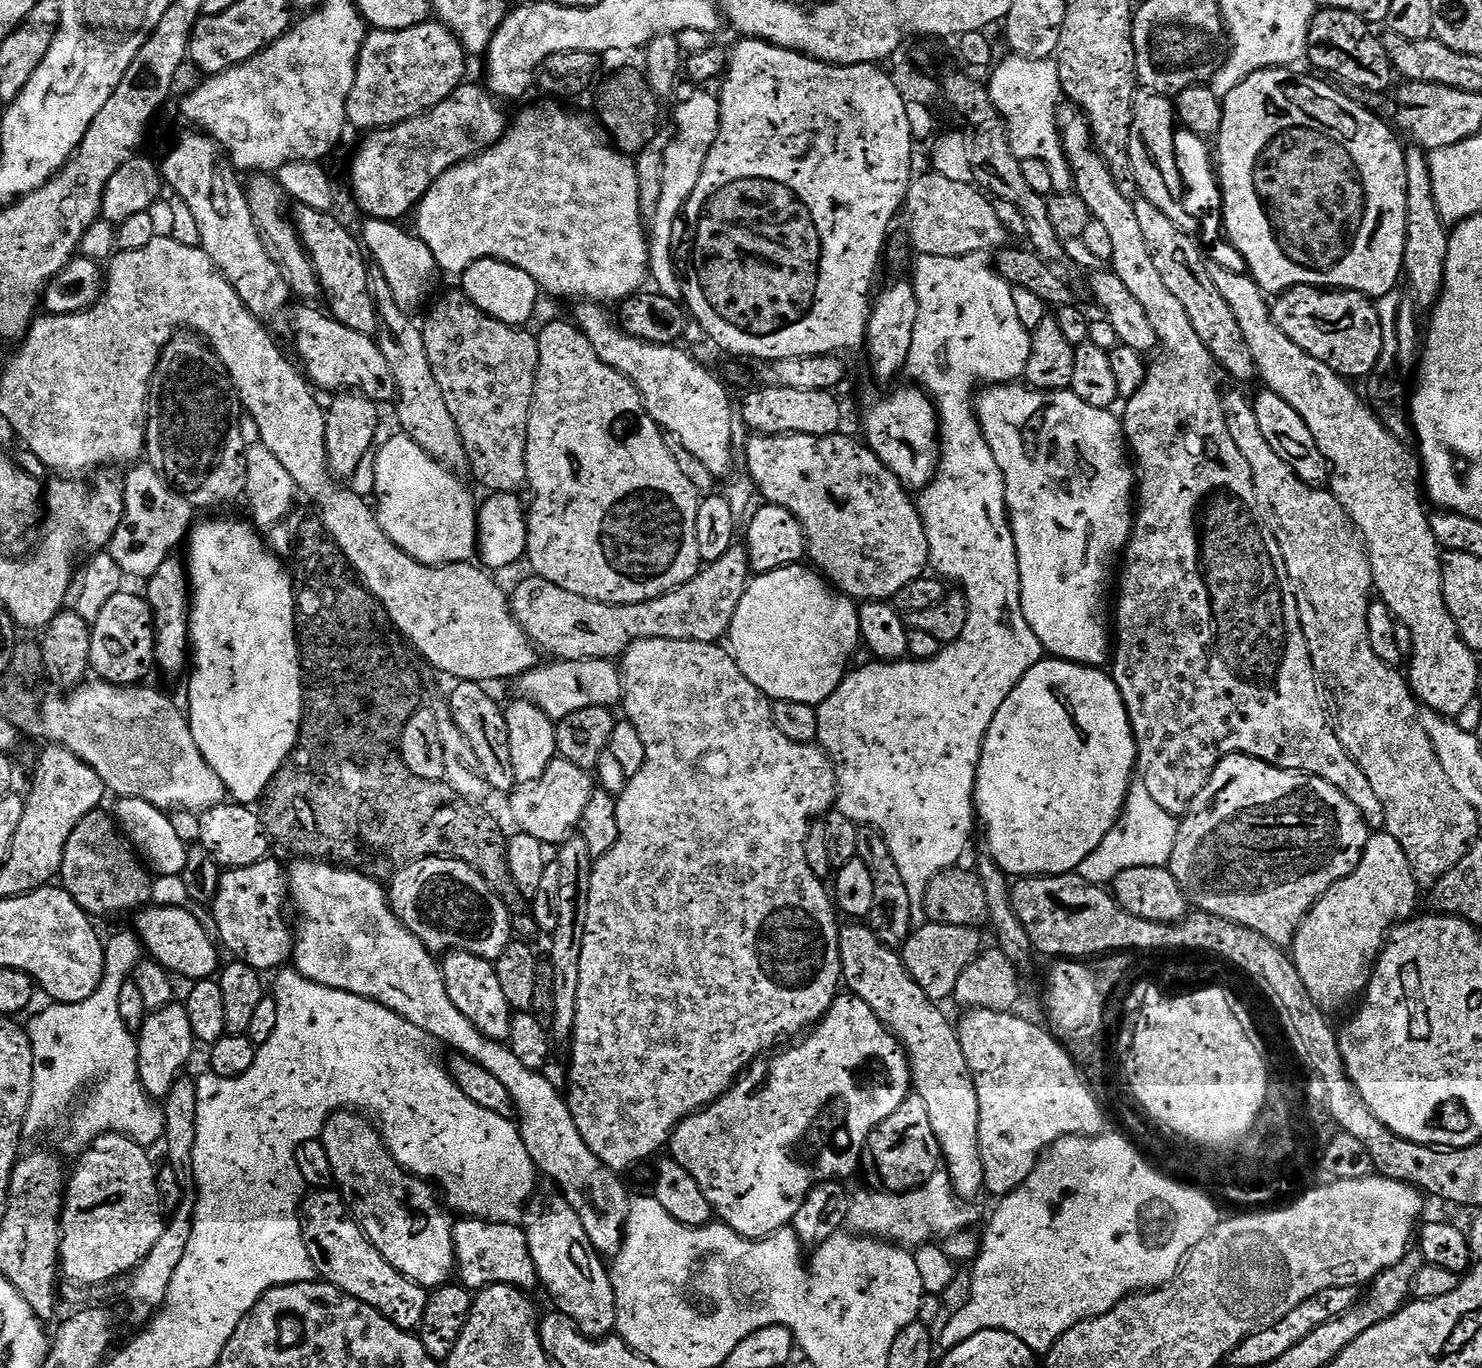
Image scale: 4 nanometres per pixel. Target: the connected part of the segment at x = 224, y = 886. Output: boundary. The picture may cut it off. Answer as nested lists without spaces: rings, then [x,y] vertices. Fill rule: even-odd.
[[[275,858],[221,871],[218,894],[210,905],[219,943],[228,947],[239,963],[248,964],[261,974],[283,969],[292,960],[294,943],[289,917],[284,917],[284,904],[286,908],[289,900],[286,868]]]

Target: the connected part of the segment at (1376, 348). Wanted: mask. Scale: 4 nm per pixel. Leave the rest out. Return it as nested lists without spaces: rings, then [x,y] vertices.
[[[1303,284],[1279,293],[1271,309],[1278,330],[1282,330],[1294,346],[1302,346],[1310,358],[1326,362],[1330,370],[1345,378],[1368,378],[1376,372],[1376,363],[1384,345],[1382,322],[1378,318],[1376,304],[1361,292],[1325,290]]]

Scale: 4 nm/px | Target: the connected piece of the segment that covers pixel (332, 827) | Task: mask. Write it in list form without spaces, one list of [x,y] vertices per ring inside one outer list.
[[[313,522],[305,526],[301,532],[298,532],[298,552],[300,548],[300,580],[298,576],[298,587],[296,588],[296,641],[300,644],[300,670],[304,678],[304,717],[300,719],[300,737],[296,740],[296,748],[289,754],[288,760],[278,770],[278,774],[273,780],[268,783],[267,790],[264,791],[264,795],[260,797],[258,801],[258,811],[260,813],[260,821],[266,826],[268,831],[268,839],[273,845],[281,844],[288,852],[293,852],[291,855],[296,858],[311,858],[313,860],[322,860],[325,862],[331,862],[337,866],[343,866],[345,868],[353,869],[357,872],[361,872],[363,876],[371,876],[373,880],[377,882],[391,881],[392,877],[400,871],[401,868],[407,868],[409,864],[414,860],[426,860],[430,856],[443,856],[450,860],[460,860],[463,864],[470,865],[474,870],[478,870],[478,874],[482,874],[482,878],[486,878],[486,882],[494,889],[506,890],[512,888],[512,875],[510,874],[510,866],[506,862],[506,850],[508,849],[508,836],[506,832],[503,832],[490,817],[484,812],[479,812],[474,805],[468,804],[469,802],[465,797],[461,796],[459,791],[451,783],[444,780],[427,780],[426,778],[418,778],[418,774],[414,774],[406,766],[406,762],[400,756],[399,742],[402,738],[402,730],[406,726],[406,722],[410,722],[410,718],[417,712],[422,706],[422,700],[420,700],[420,680],[416,677],[416,672],[403,660],[402,657],[396,653],[396,648],[392,645],[392,640],[388,637],[390,633],[390,624],[388,616],[384,613],[384,607],[380,605],[372,597],[371,592],[364,587],[360,582],[360,577],[357,576],[356,571],[350,566],[350,562],[346,558],[346,554],[342,554],[342,550],[337,544],[325,533],[323,524],[319,522]]]

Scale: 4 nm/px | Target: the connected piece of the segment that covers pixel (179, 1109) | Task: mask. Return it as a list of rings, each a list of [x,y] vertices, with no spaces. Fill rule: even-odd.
[[[183,1075],[171,1087],[170,1094],[165,1097],[162,1107],[164,1109],[164,1134],[162,1137],[166,1146],[166,1160],[168,1167],[174,1170],[181,1189],[180,1204],[162,1230],[162,1238],[154,1242],[154,1250],[146,1254],[146,1258],[131,1273],[132,1281],[128,1284],[128,1310],[136,1320],[151,1321],[159,1313],[167,1296],[167,1287],[174,1270],[182,1263],[182,1254],[186,1254],[189,1245],[192,1219],[196,1209],[196,1179],[194,1178],[194,1147],[197,1141],[197,1086],[196,1080]]]

